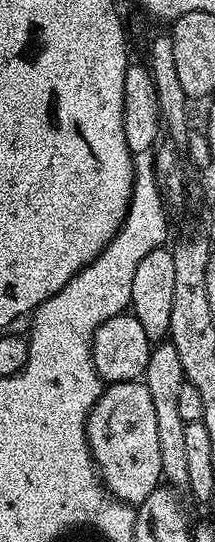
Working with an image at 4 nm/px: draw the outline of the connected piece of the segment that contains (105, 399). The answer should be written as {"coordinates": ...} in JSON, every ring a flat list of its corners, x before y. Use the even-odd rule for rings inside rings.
{"coordinates":[[143,381,113,382,105,385,100,392,100,399,94,404,94,408,88,414,88,446,92,449,92,461,96,463,96,469,100,472,100,478,104,481,104,487,118,500,129,504,139,504,154,492,154,488,162,482,162,452,158,448,158,424,154,417,154,403,150,400,150,388,146,388]]}

